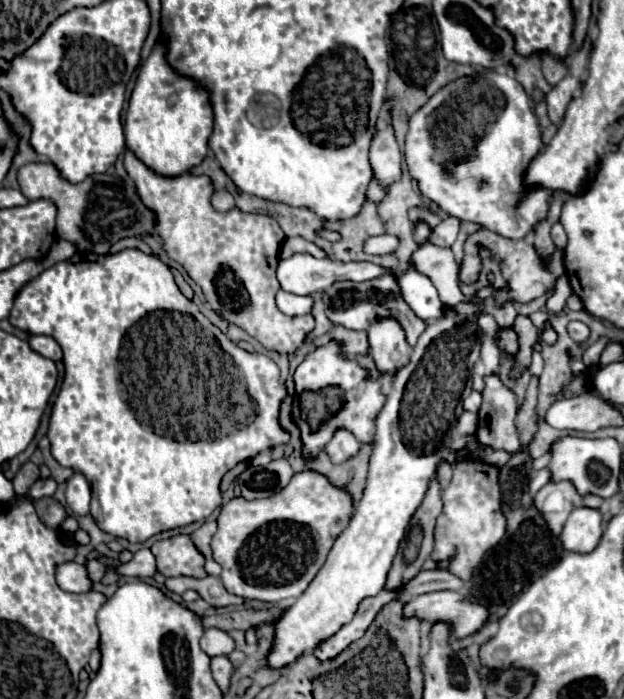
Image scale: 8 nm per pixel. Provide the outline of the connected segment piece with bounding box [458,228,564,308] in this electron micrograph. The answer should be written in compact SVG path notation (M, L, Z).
M476 230L472 232L466 242L464 242L464 258L460 262L460 272L458 272L458 280L464 284L476 284L480 270L482 270L482 258L480 258L480 248L490 250L490 256L494 260L500 262L500 270L502 270L502 278L508 282L506 288L500 288L496 292L496 306L504 306L506 300L512 302L530 302L542 294L546 294L550 288L556 286L556 280L560 276L564 276L564 252L556 248L554 254L550 254L546 260L536 252L536 246L526 242L526 238L520 240L508 240L502 236L496 236L490 230Z

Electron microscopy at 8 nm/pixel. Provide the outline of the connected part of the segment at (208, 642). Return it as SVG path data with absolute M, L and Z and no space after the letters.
M208 628L204 630L200 646L208 656L228 656L234 650L234 640L220 628Z

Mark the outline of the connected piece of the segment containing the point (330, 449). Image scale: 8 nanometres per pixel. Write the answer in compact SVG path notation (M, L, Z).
M338 428L332 436L332 440L326 444L326 454L330 456L332 462L340 464L344 460L348 460L350 456L354 456L360 448L360 442L352 436L352 432Z

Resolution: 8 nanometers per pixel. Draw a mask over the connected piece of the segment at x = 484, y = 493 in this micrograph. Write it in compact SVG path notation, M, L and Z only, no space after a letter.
M464 460L454 466L450 486L442 492L442 514L436 520L436 542L432 560L444 560L452 556L450 572L460 580L468 580L472 570L482 560L484 552L502 538L502 512L498 496L498 468L480 460Z

